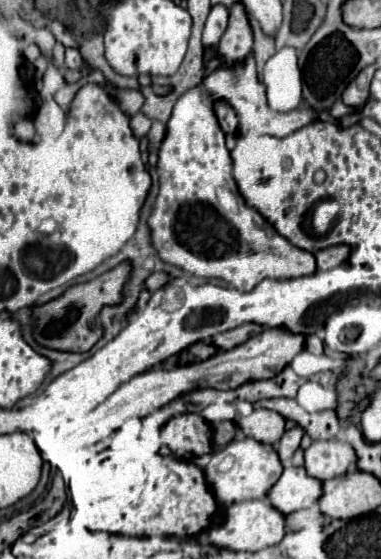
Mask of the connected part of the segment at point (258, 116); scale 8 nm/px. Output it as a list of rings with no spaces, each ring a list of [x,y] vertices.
[[[249,55],[247,62],[241,62],[233,68],[225,68],[219,66],[211,76],[205,78],[207,82],[207,96],[209,100],[215,100],[215,98],[227,98],[227,102],[231,102],[237,118],[239,118],[239,130],[255,130],[257,134],[269,134],[269,136],[277,136],[277,138],[283,138],[287,134],[293,134],[295,130],[303,128],[303,126],[309,126],[313,122],[317,122],[317,116],[319,112],[317,110],[311,110],[311,108],[303,108],[303,110],[291,110],[287,114],[281,114],[281,112],[273,112],[269,106],[267,106],[267,100],[265,100],[265,94],[263,94],[263,84],[259,82],[257,78],[257,70],[255,70],[255,60]]]

